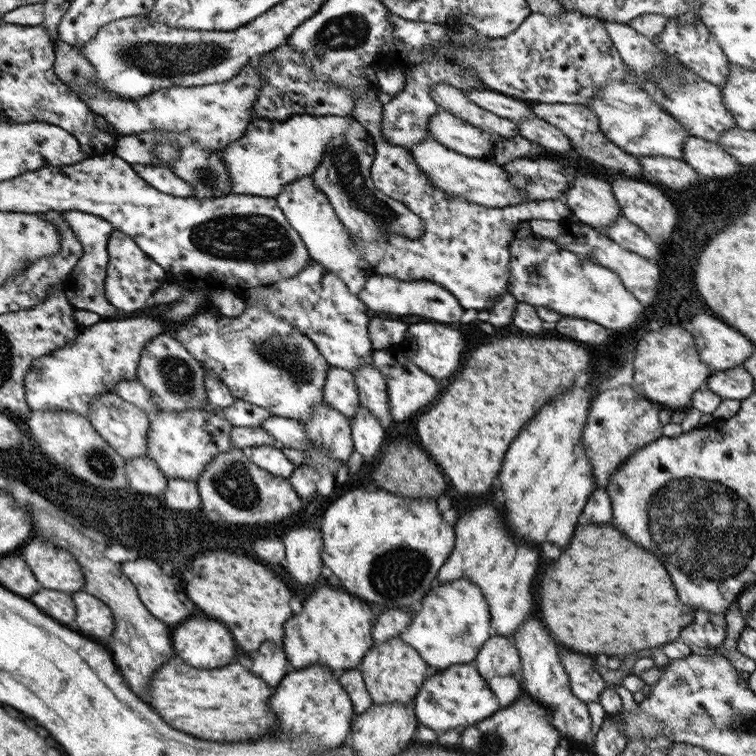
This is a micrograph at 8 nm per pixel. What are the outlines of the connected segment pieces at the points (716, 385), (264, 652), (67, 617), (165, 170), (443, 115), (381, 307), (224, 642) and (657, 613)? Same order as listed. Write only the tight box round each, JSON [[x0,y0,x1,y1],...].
[[704,367,754,400],[251,642,291,686],[29,588,75,624],[131,164,193,198],[428,111,493,159],[355,275,464,324],[171,620,235,668],[539,524,694,658]]

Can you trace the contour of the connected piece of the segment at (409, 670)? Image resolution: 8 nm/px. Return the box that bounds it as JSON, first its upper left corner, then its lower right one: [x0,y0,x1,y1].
[359,636,427,705]

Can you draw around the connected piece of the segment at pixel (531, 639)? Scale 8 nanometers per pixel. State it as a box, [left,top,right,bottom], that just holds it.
[510,620,591,743]

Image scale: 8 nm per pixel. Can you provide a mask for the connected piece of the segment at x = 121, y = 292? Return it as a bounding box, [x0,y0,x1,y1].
[104,229,165,313]

